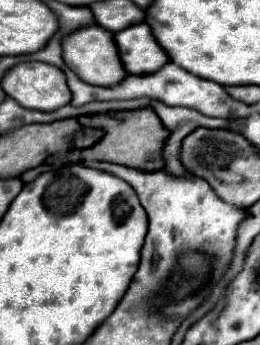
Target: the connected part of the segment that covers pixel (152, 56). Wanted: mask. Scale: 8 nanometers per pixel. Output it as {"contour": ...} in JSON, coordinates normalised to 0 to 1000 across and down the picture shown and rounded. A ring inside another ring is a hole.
{"contour":[[[558,64],[450,93],[442,128],[496,214],[588,214],[650,180],[642,151],[612,133]]]}

